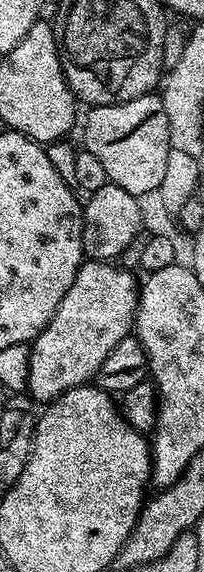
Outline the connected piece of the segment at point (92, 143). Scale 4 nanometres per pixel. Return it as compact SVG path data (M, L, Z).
M148 94L141 98L133 98L120 104L96 104L90 109L87 121L83 124L83 140L85 151L94 154L101 161L110 183L121 186L121 190L129 190L129 194L140 198L158 193L161 178L165 178L165 161L171 153L169 142L169 118L165 118L165 106L158 95Z

